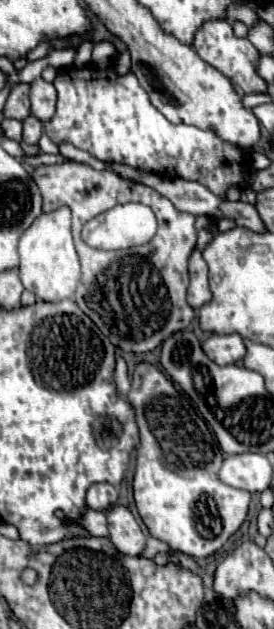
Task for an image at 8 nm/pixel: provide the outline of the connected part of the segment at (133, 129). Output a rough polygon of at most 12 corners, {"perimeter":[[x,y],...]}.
{"perimeter":[[58,71],[54,143],[198,181],[250,175],[212,131],[174,125],[132,73]]}

